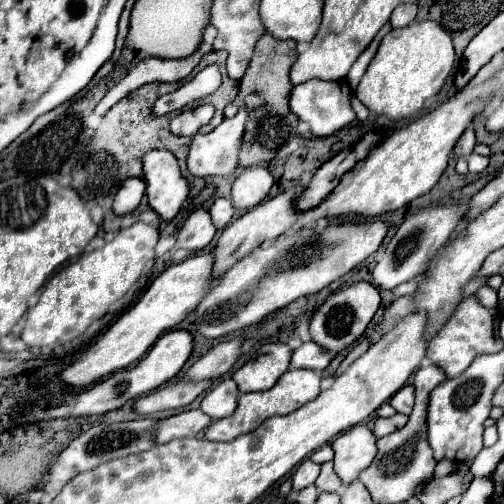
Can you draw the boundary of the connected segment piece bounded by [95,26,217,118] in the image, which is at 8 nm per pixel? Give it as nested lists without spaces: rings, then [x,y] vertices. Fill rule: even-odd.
[[[209,26],[203,34],[203,42],[199,46],[199,50],[187,58],[181,60],[161,60],[161,58],[147,58],[143,62],[139,62],[119,84],[115,84],[105,98],[97,104],[95,114],[99,118],[103,118],[111,106],[115,106],[119,100],[123,100],[129,92],[137,90],[143,84],[149,82],[179,82],[183,78],[187,78],[193,68],[201,62],[201,58],[205,54],[209,54],[213,50],[213,40],[217,36],[217,28]]]

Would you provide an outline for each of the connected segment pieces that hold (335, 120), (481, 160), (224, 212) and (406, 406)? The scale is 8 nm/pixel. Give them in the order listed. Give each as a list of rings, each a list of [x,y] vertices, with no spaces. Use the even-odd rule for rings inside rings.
[[[307,80],[307,82],[299,84],[299,86],[293,86],[289,106],[299,116],[299,120],[309,122],[311,132],[315,136],[331,136],[333,132],[341,130],[343,126],[347,126],[349,122],[355,120],[355,112],[351,108],[347,80],[337,80],[337,82]]]
[[[479,154],[469,156],[469,172],[471,174],[483,172],[487,168],[487,164],[489,164],[489,158],[485,158],[485,156],[479,156]]]
[[[217,198],[209,212],[211,212],[213,224],[217,226],[217,230],[223,230],[231,222],[231,218],[235,214],[235,208],[233,208],[233,202],[229,198]]]
[[[405,384],[399,392],[395,392],[395,396],[389,400],[389,404],[401,412],[401,414],[411,414],[413,410],[413,402],[415,402],[415,394],[413,394],[413,386],[411,384]]]

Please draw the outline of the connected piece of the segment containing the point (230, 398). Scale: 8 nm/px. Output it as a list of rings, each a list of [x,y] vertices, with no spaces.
[[[223,378],[205,394],[205,398],[201,400],[201,410],[209,414],[213,420],[219,420],[235,412],[237,398],[239,398],[237,384],[231,378]]]

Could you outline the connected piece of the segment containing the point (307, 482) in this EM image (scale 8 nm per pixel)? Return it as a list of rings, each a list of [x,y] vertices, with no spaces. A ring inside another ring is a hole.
[[[309,458],[307,460],[303,460],[301,464],[299,464],[299,468],[297,468],[297,472],[293,474],[293,478],[291,478],[291,482],[293,482],[293,490],[301,490],[301,488],[305,488],[305,486],[311,486],[315,480],[317,480],[317,476],[319,476],[319,464],[315,464],[315,462],[311,462]]]

